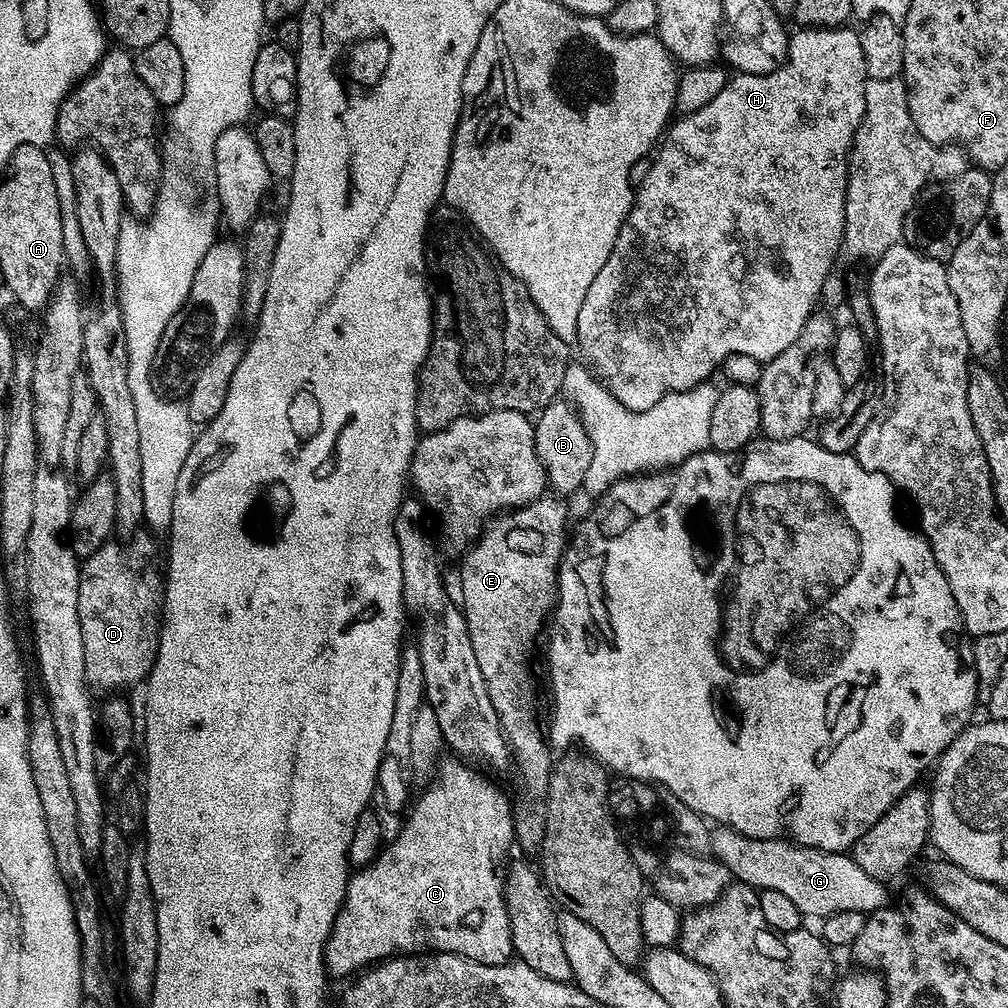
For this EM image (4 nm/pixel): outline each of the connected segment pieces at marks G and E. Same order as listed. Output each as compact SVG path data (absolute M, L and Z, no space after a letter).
M723 826L717 827L711 838L711 855L725 864L739 883L749 884L760 892L778 890L786 894L786 898L798 906L801 917L823 918L830 914L842 914L842 910L858 910L867 914L889 907L889 885L878 878L870 878L870 874L866 874L866 870L862 870L851 855L803 848L801 844L783 838L755 840Z
M545 494L526 506L493 516L476 543L463 553L464 565L460 568L460 592L464 595L462 611L470 630L470 646L474 646L478 670L482 670L490 702L494 702L500 729L508 741L514 772L516 768L516 788L520 791L520 801L514 804L514 840L519 847L521 844L532 854L539 853L544 837L544 801L554 767L554 756L551 756L553 753L542 731L541 721L540 724L536 721L536 680L532 677L532 655L536 652L536 639L540 631L542 636L556 607L560 559L564 557L566 533L569 531L568 508L564 504L567 503L563 499Z

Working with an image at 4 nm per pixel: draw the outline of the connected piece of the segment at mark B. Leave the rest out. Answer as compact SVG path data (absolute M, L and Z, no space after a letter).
M553 402L539 413L535 421L538 458L548 475L548 488L557 497L569 498L584 487L586 465L592 457L592 443L576 408L567 402Z

